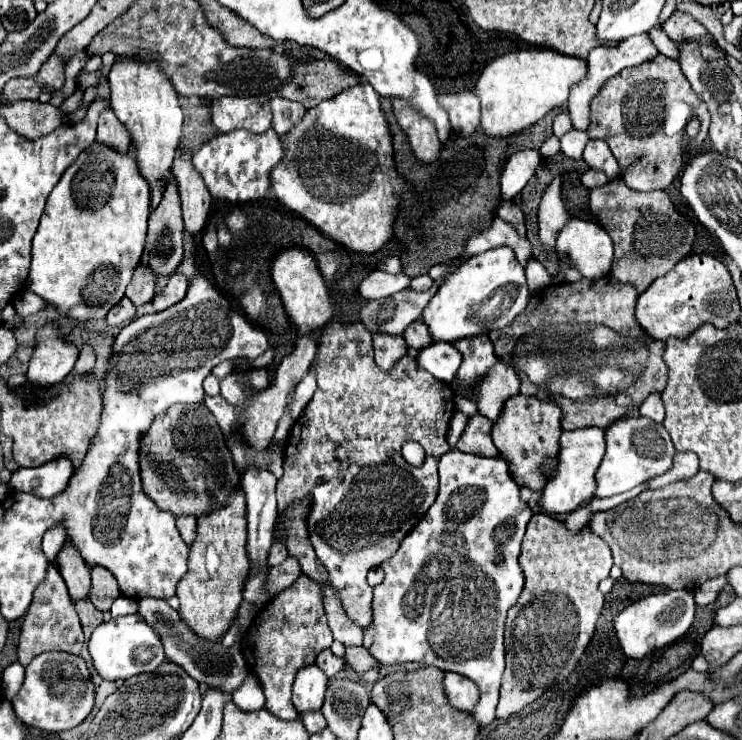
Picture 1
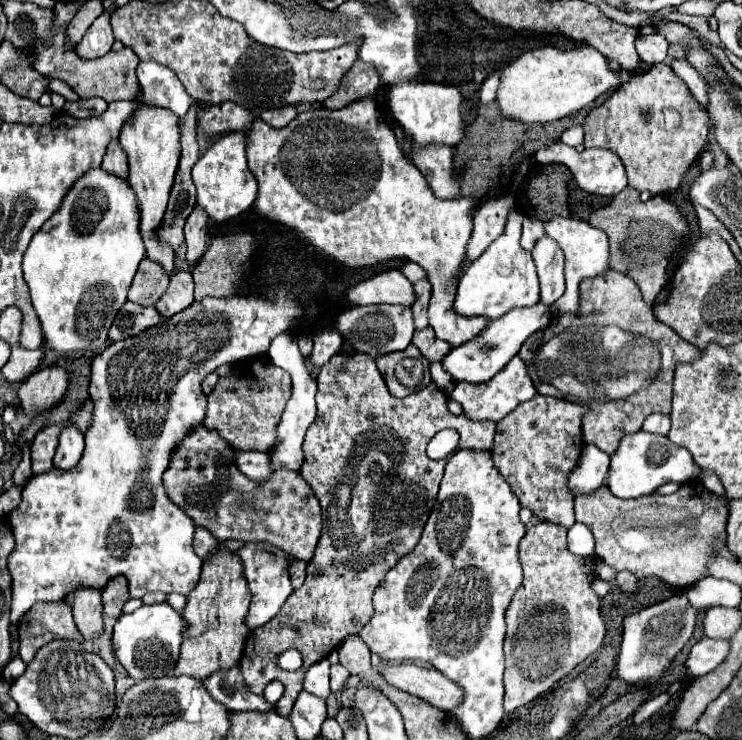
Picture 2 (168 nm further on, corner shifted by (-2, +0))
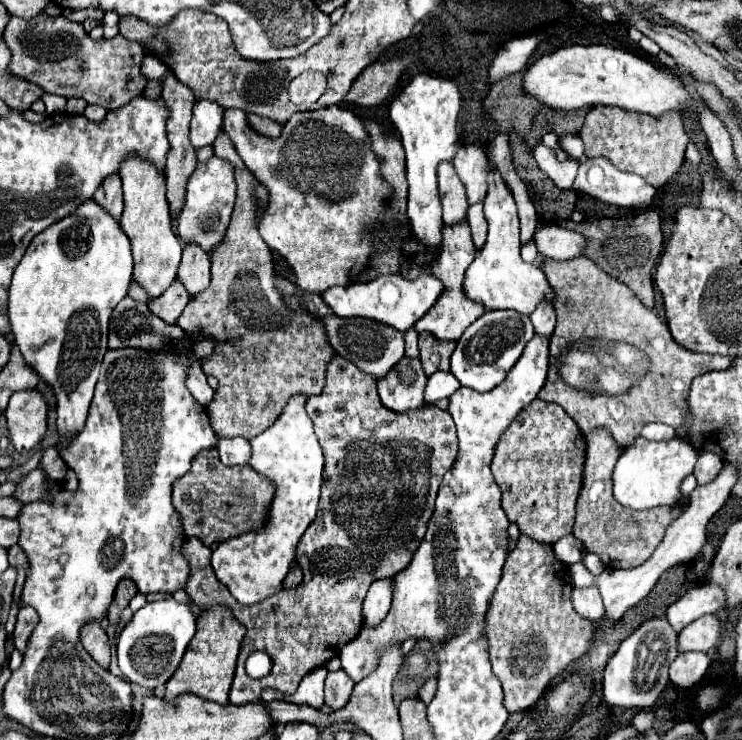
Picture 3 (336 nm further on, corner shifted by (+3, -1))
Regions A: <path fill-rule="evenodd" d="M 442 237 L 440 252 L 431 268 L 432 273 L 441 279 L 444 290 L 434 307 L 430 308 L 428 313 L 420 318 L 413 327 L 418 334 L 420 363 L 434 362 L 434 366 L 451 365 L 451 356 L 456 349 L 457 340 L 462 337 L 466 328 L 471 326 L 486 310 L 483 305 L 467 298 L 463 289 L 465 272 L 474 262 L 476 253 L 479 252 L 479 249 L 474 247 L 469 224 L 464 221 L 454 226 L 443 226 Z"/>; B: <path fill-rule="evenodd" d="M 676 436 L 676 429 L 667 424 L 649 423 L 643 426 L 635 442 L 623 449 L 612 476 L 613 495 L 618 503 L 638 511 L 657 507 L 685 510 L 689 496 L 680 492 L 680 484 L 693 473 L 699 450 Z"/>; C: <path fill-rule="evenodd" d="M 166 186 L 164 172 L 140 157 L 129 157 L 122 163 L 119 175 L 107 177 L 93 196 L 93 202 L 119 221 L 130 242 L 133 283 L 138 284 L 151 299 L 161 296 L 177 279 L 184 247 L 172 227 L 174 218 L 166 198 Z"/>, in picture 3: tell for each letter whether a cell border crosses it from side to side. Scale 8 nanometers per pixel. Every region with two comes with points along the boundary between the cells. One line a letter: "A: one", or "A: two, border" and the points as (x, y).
A: two, border (418, 335), (422, 331), (428, 331), (435, 337), (456, 341)
B: two, border (638, 436), (655, 441), (675, 437)
C: two, border (119, 175), (123, 204), (119, 220)

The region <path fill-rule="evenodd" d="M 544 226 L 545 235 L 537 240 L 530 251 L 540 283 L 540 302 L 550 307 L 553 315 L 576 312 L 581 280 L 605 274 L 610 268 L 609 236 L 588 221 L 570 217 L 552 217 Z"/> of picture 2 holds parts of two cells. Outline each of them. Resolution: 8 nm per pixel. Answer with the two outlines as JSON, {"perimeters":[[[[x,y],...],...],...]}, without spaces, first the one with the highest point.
{"perimeters":[[[[555,216],[545,222],[545,234],[560,245],[564,254],[565,293],[550,308],[553,315],[578,311],[578,288],[582,279],[597,277],[605,274],[610,268],[611,257],[609,236],[603,230],[588,223],[573,218]]],[[[543,235],[530,251],[540,283],[540,302],[552,307],[565,293],[564,254],[560,245]]]]}

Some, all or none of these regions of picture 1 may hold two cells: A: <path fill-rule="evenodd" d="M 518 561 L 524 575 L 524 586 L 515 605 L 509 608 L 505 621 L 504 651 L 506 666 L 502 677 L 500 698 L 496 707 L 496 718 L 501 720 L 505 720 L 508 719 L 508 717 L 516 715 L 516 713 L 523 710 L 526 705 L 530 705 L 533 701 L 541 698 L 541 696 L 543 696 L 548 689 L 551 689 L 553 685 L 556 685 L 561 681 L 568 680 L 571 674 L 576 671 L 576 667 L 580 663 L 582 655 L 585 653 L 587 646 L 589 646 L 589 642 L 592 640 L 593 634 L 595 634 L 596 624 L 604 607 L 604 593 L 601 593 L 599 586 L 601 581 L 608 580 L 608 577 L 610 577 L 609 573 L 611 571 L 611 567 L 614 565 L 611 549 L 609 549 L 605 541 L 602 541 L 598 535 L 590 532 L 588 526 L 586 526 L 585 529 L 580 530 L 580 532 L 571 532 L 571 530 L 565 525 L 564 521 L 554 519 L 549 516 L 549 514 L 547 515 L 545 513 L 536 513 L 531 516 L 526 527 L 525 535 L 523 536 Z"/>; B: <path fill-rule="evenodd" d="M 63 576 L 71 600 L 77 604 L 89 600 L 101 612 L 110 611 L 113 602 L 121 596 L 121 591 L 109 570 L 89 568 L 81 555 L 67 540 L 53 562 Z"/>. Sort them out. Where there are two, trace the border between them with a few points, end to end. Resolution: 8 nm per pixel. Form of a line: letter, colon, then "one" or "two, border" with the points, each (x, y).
A: one
B: two, border (90, 568), (91, 584), (87, 595), (88, 599)

